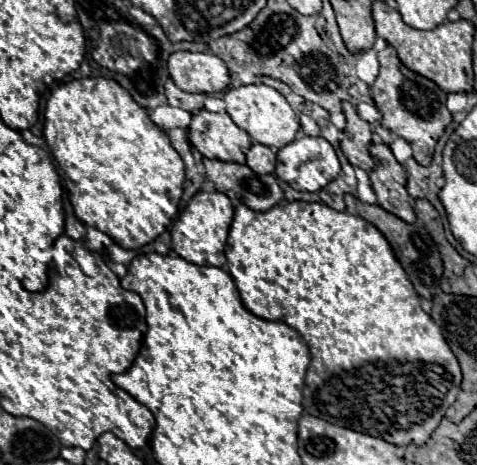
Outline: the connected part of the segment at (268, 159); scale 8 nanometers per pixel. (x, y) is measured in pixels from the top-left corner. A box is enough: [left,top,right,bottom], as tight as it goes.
[247,143,277,175]

